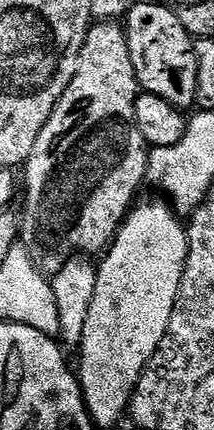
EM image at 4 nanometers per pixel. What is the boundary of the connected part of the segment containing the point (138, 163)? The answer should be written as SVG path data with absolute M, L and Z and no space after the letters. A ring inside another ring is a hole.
M118 21L95 22L80 49L76 73L72 77L68 89L64 89L64 93L58 98L56 109L50 114L44 129L36 137L36 145L24 164L26 183L30 186L26 191L26 207L30 210L30 227L34 230L34 235L38 238L40 246L51 247L54 251L70 251L66 253L90 253L86 251L102 253L114 242L119 227L122 226L126 216L135 206L136 200L134 198L137 197L142 182L145 184L148 179L148 144L146 138L140 133L140 125L136 121L136 101L139 94L138 78L136 77L136 69L132 65L132 53L129 49L129 39L126 36L125 26Z

